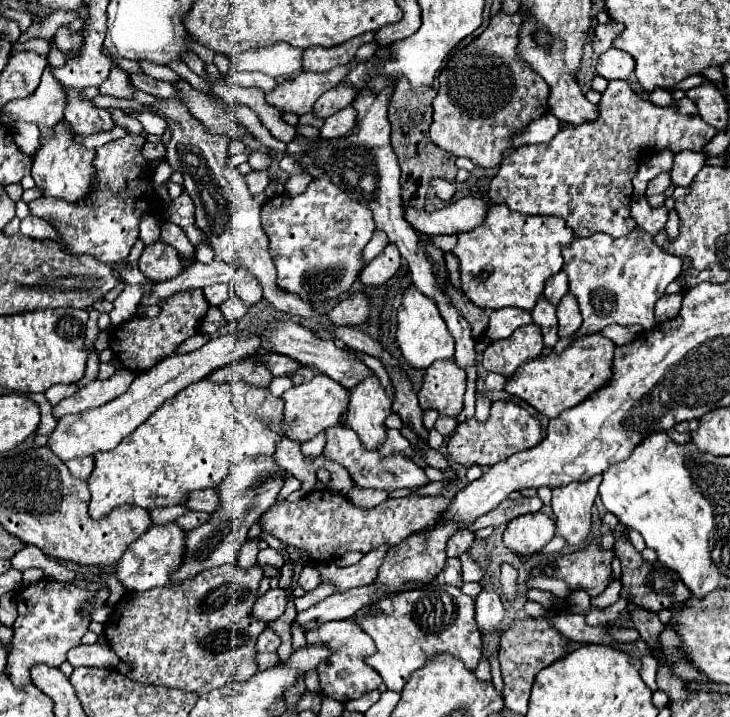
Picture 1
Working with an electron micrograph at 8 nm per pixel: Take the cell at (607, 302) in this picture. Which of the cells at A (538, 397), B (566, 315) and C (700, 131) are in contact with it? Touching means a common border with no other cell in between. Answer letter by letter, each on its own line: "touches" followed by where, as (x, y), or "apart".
A: touches (588, 334)
B: touches (578, 309)
C: touches (607, 234)

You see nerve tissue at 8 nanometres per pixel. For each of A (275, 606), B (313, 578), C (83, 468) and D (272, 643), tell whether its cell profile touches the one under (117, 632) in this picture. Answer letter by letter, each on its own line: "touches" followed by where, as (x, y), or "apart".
A: touches (254, 615)
B: apart
C: apart
D: touches (256, 640)

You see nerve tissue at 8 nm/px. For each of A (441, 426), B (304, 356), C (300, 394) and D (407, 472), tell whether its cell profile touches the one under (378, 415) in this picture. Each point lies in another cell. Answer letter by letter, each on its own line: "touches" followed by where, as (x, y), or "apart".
A: apart
B: touches (362, 381)
C: touches (347, 405)
D: touches (359, 438)

